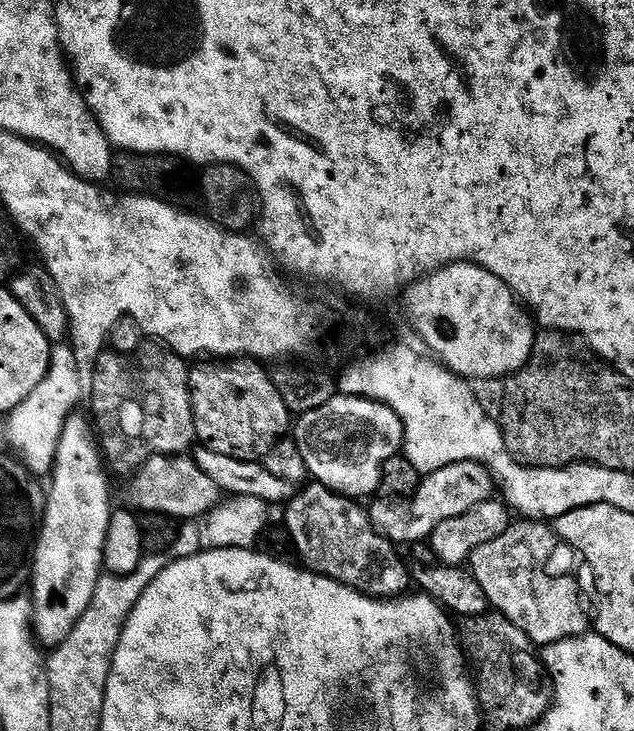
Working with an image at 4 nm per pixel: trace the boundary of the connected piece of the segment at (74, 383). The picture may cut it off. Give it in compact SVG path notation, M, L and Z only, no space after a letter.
M55 345L51 349L50 360L58 373L46 376L6 418L6 436L9 442L24 454L25 467L38 478L47 477L51 473L61 432L65 422L75 413L75 406L80 400L80 376L76 372L78 361L71 345Z

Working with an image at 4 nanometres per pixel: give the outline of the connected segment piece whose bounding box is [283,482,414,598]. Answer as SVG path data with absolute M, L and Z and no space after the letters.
M315 482L309 483L297 491L292 500L287 502L284 512L284 524L296 543L296 552L301 556L303 567L319 575L328 576L331 580L337 580L339 584L345 584L348 588L354 588L373 598L396 598L409 591L408 583L413 583L414 576L408 573L404 560L399 556L397 545L388 537L382 535L379 528L372 522L372 517L367 511L359 508L355 499L341 496L333 488Z

